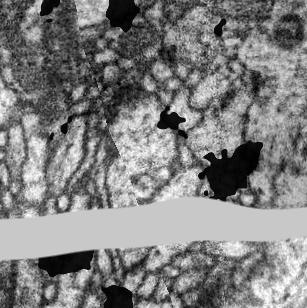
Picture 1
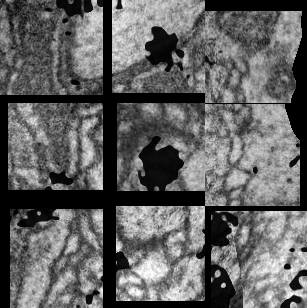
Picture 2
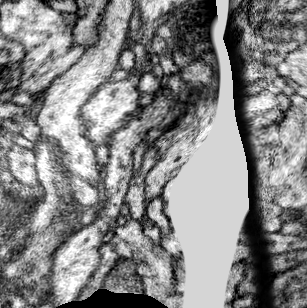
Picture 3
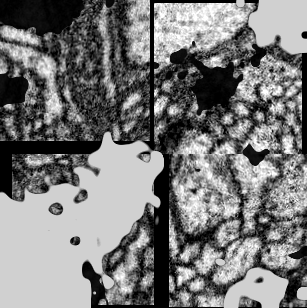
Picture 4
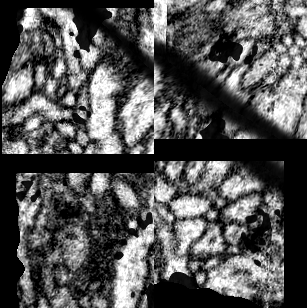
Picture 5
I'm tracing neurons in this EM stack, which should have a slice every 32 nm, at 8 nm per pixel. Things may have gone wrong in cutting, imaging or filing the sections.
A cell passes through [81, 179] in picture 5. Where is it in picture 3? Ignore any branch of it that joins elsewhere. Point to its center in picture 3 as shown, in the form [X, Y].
[22, 164]

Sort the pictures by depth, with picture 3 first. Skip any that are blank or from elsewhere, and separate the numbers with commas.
3, 5, 1, 4, 2

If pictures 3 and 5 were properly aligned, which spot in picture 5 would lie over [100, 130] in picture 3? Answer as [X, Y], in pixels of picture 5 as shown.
[137, 122]

